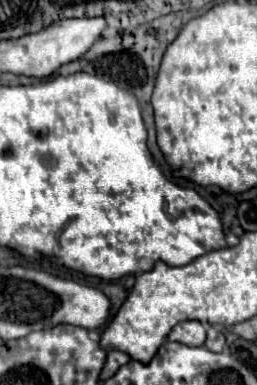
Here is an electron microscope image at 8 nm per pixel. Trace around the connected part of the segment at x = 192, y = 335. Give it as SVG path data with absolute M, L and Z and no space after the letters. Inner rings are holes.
M185 320L185 322L179 322L171 330L169 340L181 342L181 344L187 344L187 346L203 346L205 344L205 328L197 320Z

